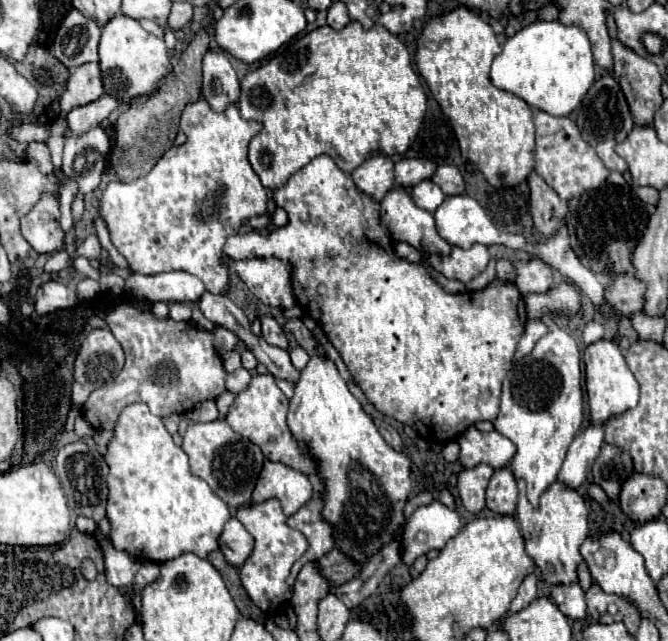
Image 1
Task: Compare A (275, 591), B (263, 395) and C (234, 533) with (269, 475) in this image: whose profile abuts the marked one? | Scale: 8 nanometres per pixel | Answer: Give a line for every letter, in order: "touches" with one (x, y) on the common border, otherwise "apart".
A: touches (277, 500)
B: touches (287, 465)
C: apart

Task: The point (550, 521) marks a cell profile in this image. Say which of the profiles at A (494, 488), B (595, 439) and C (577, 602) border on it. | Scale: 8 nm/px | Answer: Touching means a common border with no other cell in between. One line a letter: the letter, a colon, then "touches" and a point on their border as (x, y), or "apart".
A: touches (517, 494)
B: touches (566, 484)
C: touches (563, 583)

